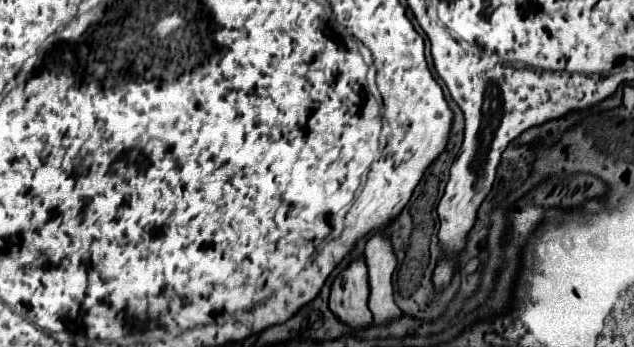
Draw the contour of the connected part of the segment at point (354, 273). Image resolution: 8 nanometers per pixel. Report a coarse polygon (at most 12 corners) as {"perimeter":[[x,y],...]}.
{"perimeter":[[353,260],[331,284],[333,314],[353,328],[369,326],[369,276]]}

